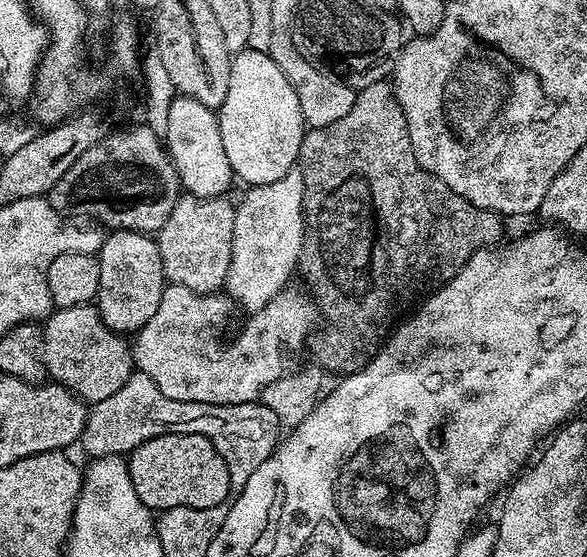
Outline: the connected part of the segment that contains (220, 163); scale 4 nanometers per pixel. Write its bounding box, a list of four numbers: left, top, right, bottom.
[164,95,233,196]

